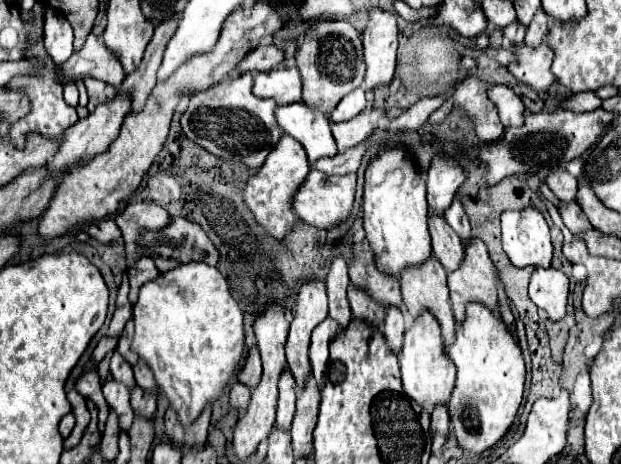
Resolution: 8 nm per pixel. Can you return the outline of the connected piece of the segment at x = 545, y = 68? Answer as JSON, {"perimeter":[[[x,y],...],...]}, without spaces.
{"perimeter":[[[543,43],[539,49],[529,51],[529,47],[517,47],[517,63],[509,65],[507,69],[525,85],[529,85],[535,91],[547,91],[557,77],[551,73],[551,63],[553,63],[553,49]]]}

